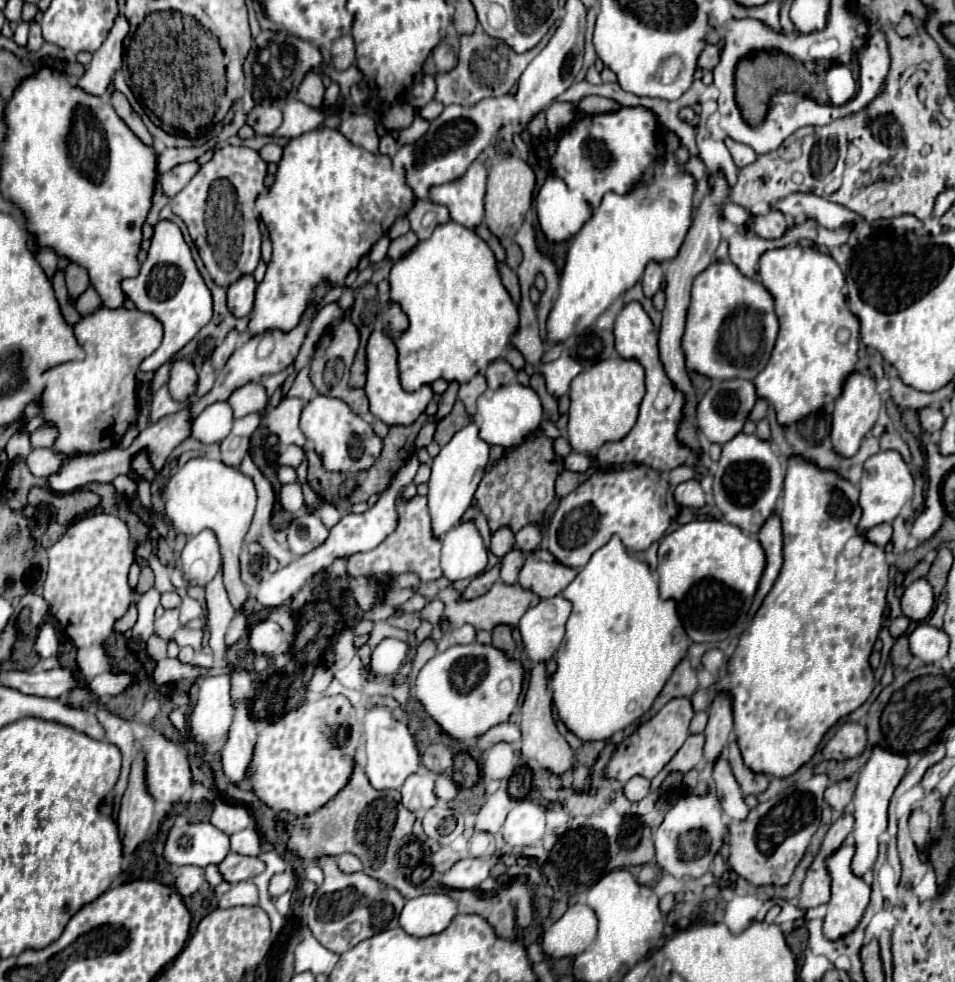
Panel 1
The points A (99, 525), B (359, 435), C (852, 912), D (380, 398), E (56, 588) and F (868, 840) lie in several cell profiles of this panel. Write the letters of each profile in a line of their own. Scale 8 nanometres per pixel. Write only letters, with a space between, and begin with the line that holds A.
A E
B
C
D
F

